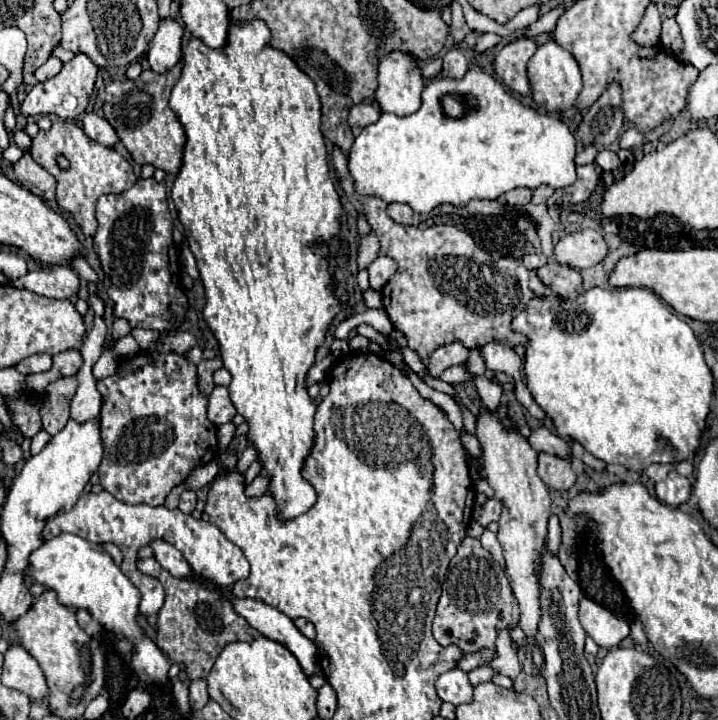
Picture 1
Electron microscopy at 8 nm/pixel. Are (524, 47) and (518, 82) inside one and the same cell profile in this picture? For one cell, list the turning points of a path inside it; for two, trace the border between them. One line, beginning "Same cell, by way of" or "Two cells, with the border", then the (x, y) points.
Same cell, by way of (520, 64)

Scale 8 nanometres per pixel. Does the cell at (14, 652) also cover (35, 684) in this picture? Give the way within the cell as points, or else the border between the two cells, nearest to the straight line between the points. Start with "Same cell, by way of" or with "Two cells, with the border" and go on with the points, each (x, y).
Same cell, by way of (31, 668)

